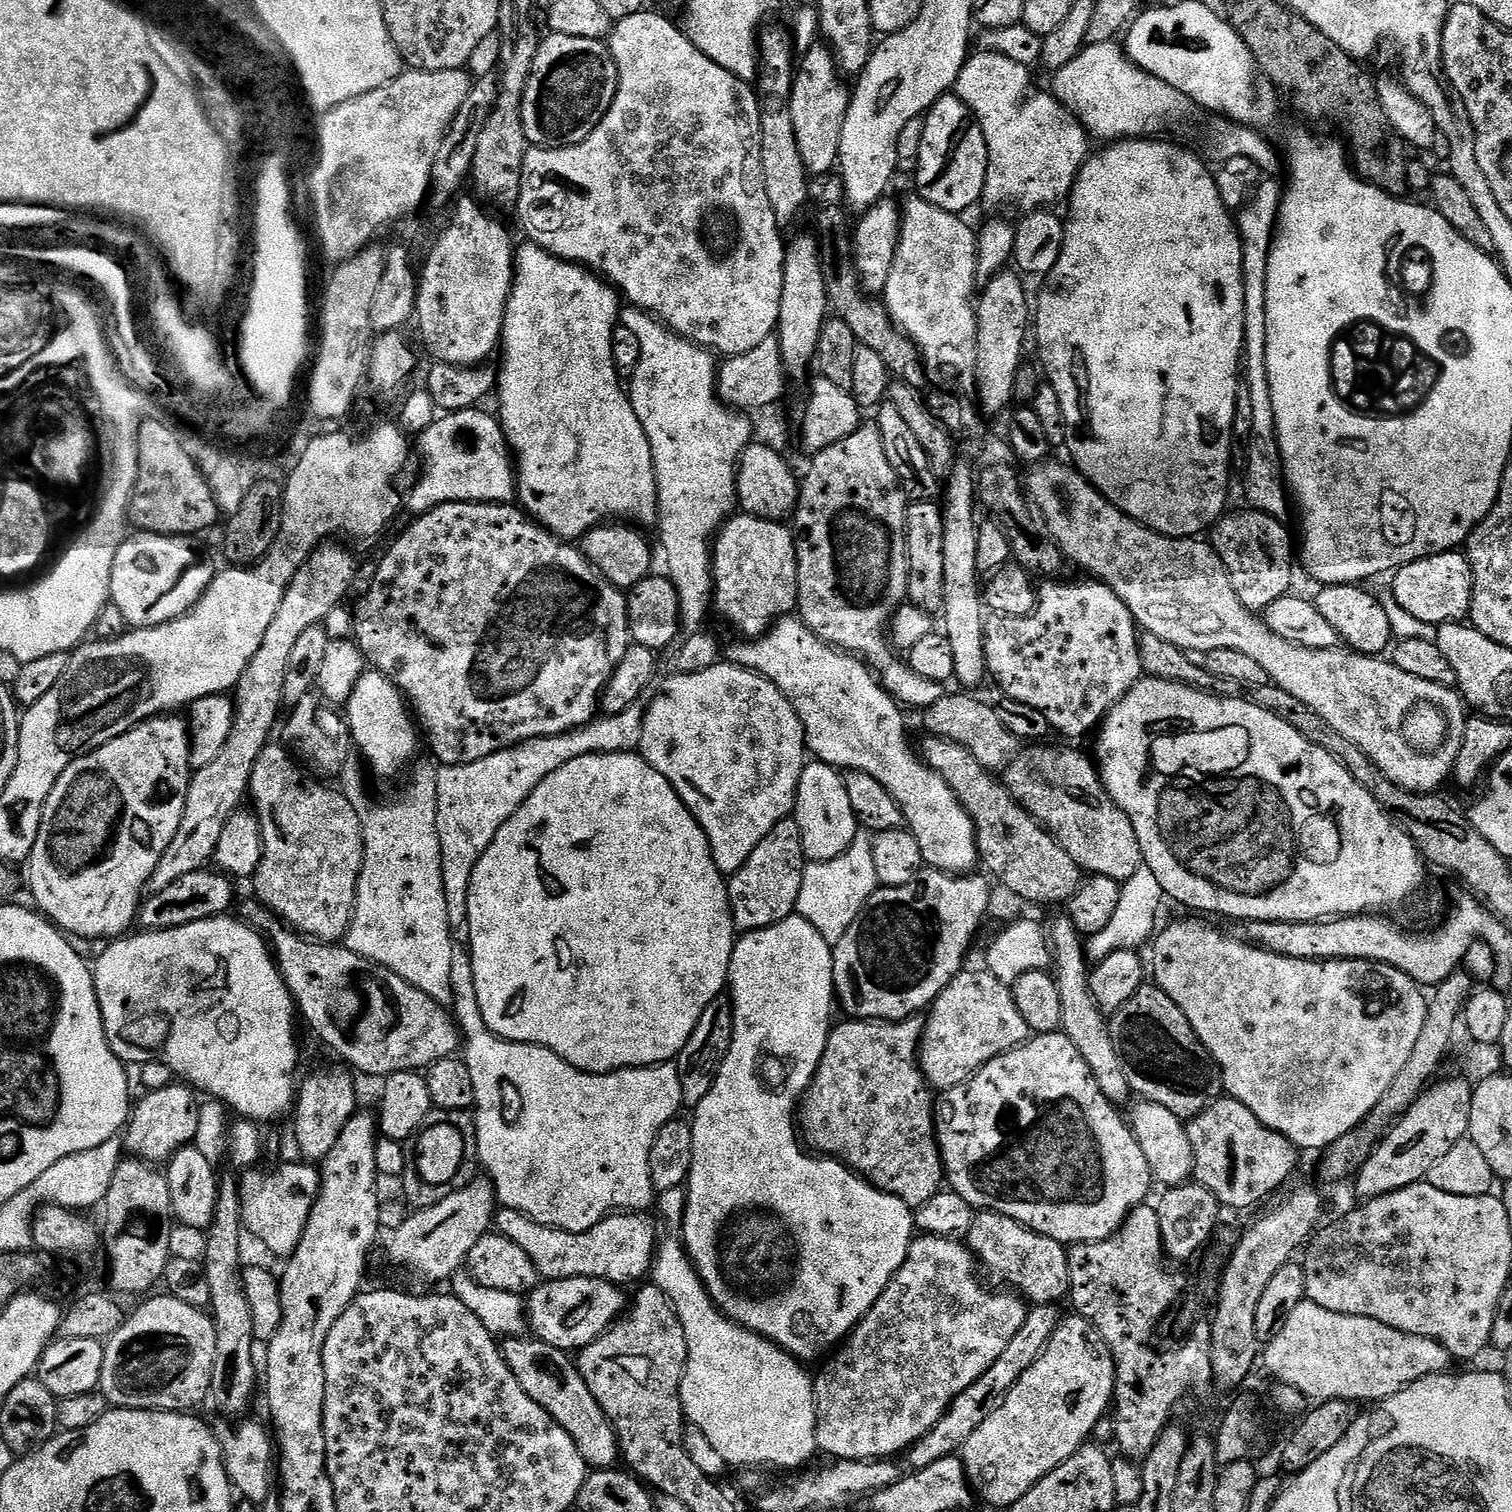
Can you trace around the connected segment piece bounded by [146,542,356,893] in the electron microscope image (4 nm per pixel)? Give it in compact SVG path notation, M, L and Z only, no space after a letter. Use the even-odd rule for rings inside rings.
M325 542L315 548L306 558L306 562L294 574L294 578L288 583L288 589L284 591L282 606L278 606L278 614L274 614L274 622L270 622L270 630L266 630L266 638L262 638L262 646L258 646L258 654L250 658L246 670L242 670L242 678L234 689L234 703L236 713L234 714L234 726L230 730L230 738L226 746L222 746L222 754L210 762L210 766L202 766L191 773L188 781L188 793L184 799L184 813L174 834L174 838L166 846L154 874L148 879L146 888L149 893L158 890L166 890L170 882L178 882L191 872L199 872L205 867L204 864L213 859L218 846L218 838L222 834L222 826L230 818L230 814L241 807L240 804L250 792L252 782L252 771L256 765L258 754L262 754L265 744L269 743L272 727L276 724L276 715L284 704L284 687L286 686L286 662L290 662L290 650L294 650L294 642L298 642L299 636L310 626L323 625L324 619L340 604L340 599L348 592L352 579L356 576L356 560L348 552L335 548L335 543Z

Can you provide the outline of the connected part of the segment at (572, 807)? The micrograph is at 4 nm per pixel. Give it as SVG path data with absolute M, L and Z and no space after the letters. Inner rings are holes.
M635 751L599 752L598 754L586 754L582 758L574 758L570 762L566 762L566 766L554 770L554 774L547 776L524 799L522 806L518 806L518 810L502 825L498 834L494 834L494 842L490 842L490 846L484 851L482 858L478 858L478 862L474 866L470 878L470 890L468 891L467 932L468 948L472 951L472 992L476 995L474 1003L488 1029L497 1038L510 1040L513 1044L537 1044L543 1048L548 1048L554 1054L558 1054L558 1058L570 1062L570 1066L583 1072L593 1072L596 1076L601 1076L607 1072L621 1072L624 1068L648 1068L651 1064L667 1064L675 1061L682 1046L686 1046L686 1042L694 1034L694 1026L698 1026L698 1018L702 1018L702 1010L706 1010L706 1006L710 1006L710 1002L714 1002L714 998L725 991L734 941L738 936L738 929L732 922L726 876L725 873L718 870L718 866L714 862L712 847L708 845L708 839L702 826L692 817L692 811L678 798L678 794L672 789L670 782L666 782L666 778L662 778L662 774L658 774L658 770L654 770L644 761L643 756Z

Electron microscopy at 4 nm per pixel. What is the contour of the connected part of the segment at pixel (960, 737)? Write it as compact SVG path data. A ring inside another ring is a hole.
M946 694L941 700L934 702L934 706L923 709L925 733L928 736L939 736L950 744L960 744L963 748L968 748L970 754L974 754L976 761L984 768L1007 768L1021 751L1021 741L1002 724L1002 719L992 704L983 704L982 701L975 700L972 697L975 695L972 694L960 695L964 696Z

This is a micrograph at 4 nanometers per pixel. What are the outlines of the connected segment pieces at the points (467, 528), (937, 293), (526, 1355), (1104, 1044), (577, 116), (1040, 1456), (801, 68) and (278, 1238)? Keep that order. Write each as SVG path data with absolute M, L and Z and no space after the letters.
M450 502L417 515L413 520L416 521L401 534L400 540L393 542L392 549L385 554L372 589L361 598L360 605L356 608L354 643L364 655L365 661L375 671L382 673L399 692L404 693L405 701L410 705L423 735L424 732L428 735L428 744L432 747L433 754L440 759L439 763L478 762L490 754L501 752L503 748L513 748L524 740L566 734L596 719L600 693L612 677L618 653L630 644L625 593L605 580L584 557L579 547L559 540L547 528L540 527L515 503Z
M912 194L905 204L902 204L902 219L900 222L900 245L896 248L894 266L890 270L890 278L886 282L882 293L882 303L888 309L888 314L892 318L893 324L907 336L919 349L919 355L925 361L927 359L932 364L945 364L952 372L961 372L962 375L971 377L976 370L978 362L978 338L976 337L976 306L974 301L978 296L978 277L976 274L976 246L978 243L977 233L972 232L970 225L955 212L947 212L930 202L926 202L918 194Z
M508 1338L503 1341L502 1355L505 1366L510 1370L517 1382L552 1415L570 1434L574 1446L578 1446L578 1454L582 1454L585 1465L589 1469L599 1470L601 1468L610 1468L621 1459L620 1443L616 1437L614 1426L606 1418L602 1406L586 1386L584 1379L575 1371L565 1353L560 1349L543 1344L542 1341L535 1338Z
M1060 914L1060 917L1053 922L1052 929L1049 927L1046 935L1050 945L1050 960L1054 965L1058 994L1062 994L1060 1027L1064 1035L1070 1038L1070 1042L1074 1042L1074 1046L1078 1046L1078 1054L1082 1054L1086 1066L1090 1066L1104 1097L1111 1104L1123 1106L1126 1103L1125 1105L1127 1105L1130 1089L1126 1082L1126 1074L1122 1074L1122 1062L1114 1050L1114 1042L1108 1029L1108 1020L1100 1011L1091 990L1088 989L1090 961L1086 955L1085 941L1064 914Z
M548 34L539 41L532 72L524 84L520 121L529 145L569 148L580 144L602 122L616 97L618 70L604 40Z
M1065 1315L1054 1330L1050 1342L1040 1357L1018 1378L1018 1382L1004 1395L1004 1401L997 1406L970 1434L970 1442L962 1449L964 1469L973 1493L980 1496L992 1508L1007 1508L1022 1498L1046 1474L1059 1464L1066 1462L1079 1449L1089 1443L1098 1422L1105 1419L1107 1410L1114 1400L1116 1390L1116 1363L1108 1349L1108 1343L1098 1334L1096 1327L1083 1316Z
M817 42L803 53L804 61L799 61L794 72L792 82L792 96L790 97L790 118L794 118L794 138L798 138L798 154L802 154L804 167L808 169L809 177L827 177L828 171L837 167L842 146L842 126L846 122L850 88L840 81L842 72L837 67L837 60L831 47Z
M281 1163L281 1168L273 1172L256 1172L252 1170L239 1185L240 1203L242 1205L242 1224L248 1228L276 1256L291 1258L300 1245L302 1234L308 1225L312 1208L320 1194L320 1172L311 1163Z

